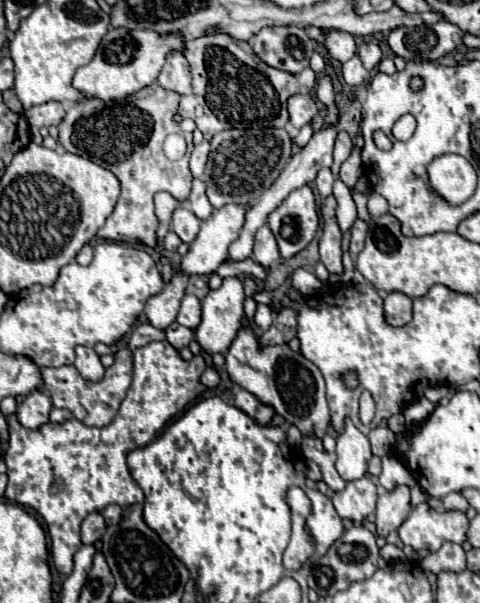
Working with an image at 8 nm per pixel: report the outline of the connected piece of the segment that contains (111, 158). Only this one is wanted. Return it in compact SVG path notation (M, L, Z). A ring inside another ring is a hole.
M154 83L126 99L112 101L108 105L98 103L98 99L80 99L68 109L64 121L58 125L58 141L68 153L98 163L100 167L112 171L122 183L122 193L116 201L116 207L106 219L104 227L98 231L98 237L124 243L142 241L148 247L156 247L154 233L160 223L154 213L154 195L158 191L166 191L176 201L188 199L192 185L188 157L194 145L192 133L184 133L172 119L178 109L178 101L178 93L168 89L162 91L162 87ZM170 133L182 135L188 143L188 153L180 161L170 161L162 151L162 143Z

